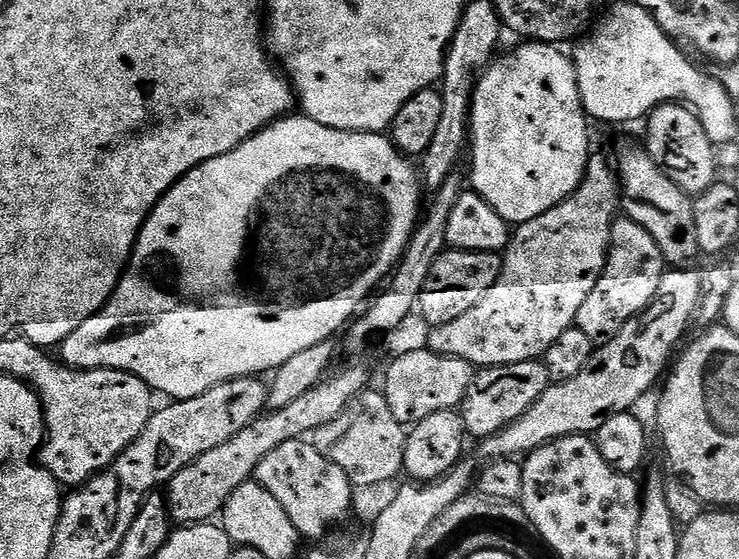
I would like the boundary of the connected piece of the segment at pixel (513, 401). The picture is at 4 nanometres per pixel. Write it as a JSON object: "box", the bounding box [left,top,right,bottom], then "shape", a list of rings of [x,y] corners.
{"box":[458,360,549,438],"shape":[[[540,360],[479,369],[473,375],[470,390],[466,390],[464,402],[458,409],[460,417],[464,419],[465,433],[469,437],[483,438],[502,431],[518,418],[522,418],[522,414],[526,414],[526,410],[530,410],[530,406],[534,406],[534,402],[542,398],[549,383],[548,368]]]}

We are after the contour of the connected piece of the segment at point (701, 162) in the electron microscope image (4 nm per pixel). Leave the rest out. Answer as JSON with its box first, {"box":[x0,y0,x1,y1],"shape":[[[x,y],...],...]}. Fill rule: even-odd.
{"box":[646,102,717,194],"shape":[[[669,102],[667,104],[657,104],[646,117],[648,124],[648,141],[646,147],[650,158],[659,168],[668,173],[668,177],[675,182],[681,190],[689,194],[699,194],[707,190],[711,184],[717,183],[716,176],[716,152],[717,149],[710,142],[706,130],[702,130],[702,122],[698,122],[696,113],[691,108],[679,103]]]}

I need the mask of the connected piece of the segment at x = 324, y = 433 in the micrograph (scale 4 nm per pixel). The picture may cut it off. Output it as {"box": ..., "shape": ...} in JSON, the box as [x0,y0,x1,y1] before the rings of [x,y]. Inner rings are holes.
{"box":[314,391,408,489],"shape":[[[372,391],[360,392],[349,402],[346,410],[338,414],[338,418],[326,422],[326,426],[314,433],[316,449],[330,458],[330,462],[342,466],[342,470],[346,470],[346,478],[350,478],[357,489],[384,484],[396,475],[399,477],[404,470],[408,432],[405,425],[394,418],[390,402],[386,402],[383,391]]]}

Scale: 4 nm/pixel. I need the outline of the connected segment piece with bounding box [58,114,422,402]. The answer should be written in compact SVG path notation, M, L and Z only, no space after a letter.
M289 114L273 120L234 150L192 168L154 205L152 213L140 228L128 266L116 283L112 297L100 311L86 318L86 322L82 322L82 326L78 326L70 338L58 345L59 359L70 368L113 368L129 372L142 378L142 382L146 382L153 393L160 395L161 392L168 396L164 398L175 402L198 398L198 394L206 394L206 390L227 380L236 380L239 376L259 377L264 374L260 372L271 373L301 350L310 350L310 346L318 346L318 342L333 339L337 335L335 332L340 327L343 329L377 291L376 283L380 279L383 281L399 265L408 239L416 231L422 216L422 180L417 165L415 168L412 164L415 163L396 149L387 135L379 132L334 130L303 114Z

